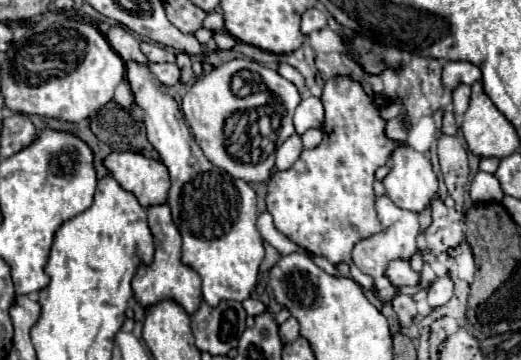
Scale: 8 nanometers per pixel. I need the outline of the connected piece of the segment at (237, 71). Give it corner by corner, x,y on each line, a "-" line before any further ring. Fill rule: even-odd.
242,58
242,60
232,60
226,62
214,70
210,70
208,74
204,74
200,80
196,80
192,84
192,88
188,90
188,94
182,100
182,110
184,110
184,118
188,122
188,126
194,132
194,140
198,142
198,146
202,148
202,152
206,154
206,158
218,166
224,168
226,172
230,172
230,176
234,178
242,178
250,184
256,182
266,182
272,176
272,170
275,167
275,152
258,164
252,162
238,162
234,160
226,150
224,150
224,136
228,136
226,132
226,120
236,114
242,112
242,128
246,128
246,110
258,108
258,106
266,106
272,104
274,100
280,100
280,104
284,104
284,116
280,120
280,128
278,128
278,140
276,143
283,143
290,134
294,134
294,124
292,124
292,116
296,106
300,104
300,92
298,88
288,82
286,78
282,78
276,70
270,70
254,60
-
232,78
240,78
242,84
234,86

